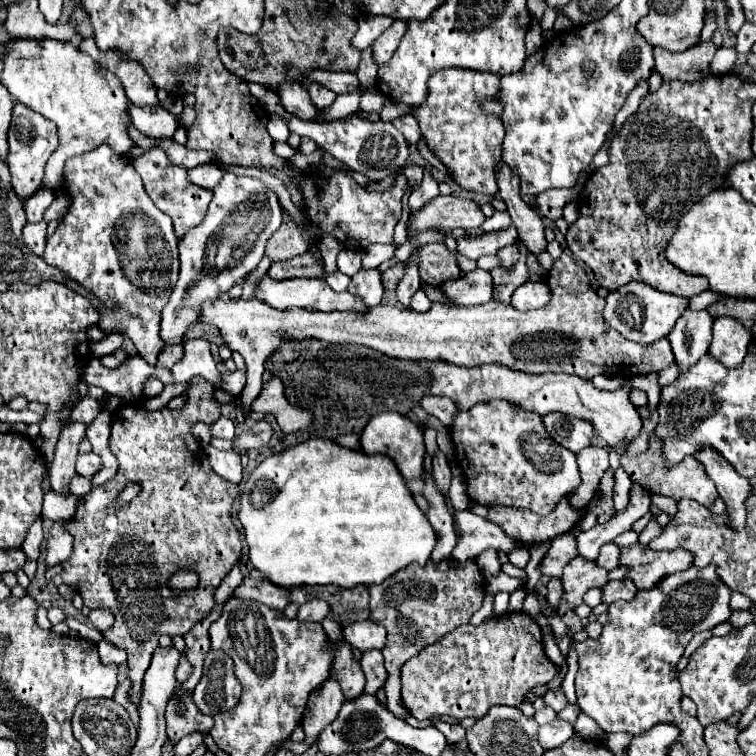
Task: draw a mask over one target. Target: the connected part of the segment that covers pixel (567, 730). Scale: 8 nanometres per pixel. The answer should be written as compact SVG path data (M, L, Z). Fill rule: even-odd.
M555 720L547 726L541 726L537 730L537 740L543 746L543 750L553 750L559 748L563 742L567 742L573 736L573 726L563 720Z

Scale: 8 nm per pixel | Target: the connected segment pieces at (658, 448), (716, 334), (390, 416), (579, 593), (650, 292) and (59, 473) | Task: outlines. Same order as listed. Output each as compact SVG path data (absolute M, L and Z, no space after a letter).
M651 432L649 448L647 448L645 454L641 454L637 458L627 458L625 452L623 452L621 458L619 458L619 462L621 462L623 470L629 474L631 482L639 484L643 490L649 490L653 494L663 494L663 496L669 496L673 500L691 498L691 500L697 500L699 504L703 504L707 508L719 496L717 490L715 490L715 484L707 478L707 474L703 474L703 466L699 466L699 462L695 462L695 458L685 458L681 464L667 468L665 462L663 462L663 442L659 442L659 438L655 436L655 432Z
M715 318L709 356L713 356L725 368L739 368L751 340L751 330L743 330L743 326L739 326L739 322L733 318Z
M381 412L381 414L375 414L367 422L367 426L363 428L359 444L361 444L361 450L365 454L383 454L383 456L389 456L395 462L399 474L403 474L405 480L419 478L423 474L423 454L425 454L423 428L417 422L401 416L399 412Z
M573 558L563 570L563 598L569 608L575 608L583 602L583 594L593 586L607 584L607 570L595 566L595 562L587 562L583 558Z
M629 282L627 286L621 286L619 290L615 290L607 296L607 306L603 310L603 318L613 330L617 330L627 340L633 340L639 344L651 344L661 338L667 338L667 334L675 326L677 318L687 310L687 302L689 300L675 298L673 294L663 294L647 284Z
M67 426L67 430L61 432L55 460L49 472L51 478L51 490L55 494L69 494L69 480L75 476L75 458L77 458L77 446L85 438L87 426Z

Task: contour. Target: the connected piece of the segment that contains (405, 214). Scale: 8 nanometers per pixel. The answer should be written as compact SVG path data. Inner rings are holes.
M409 186L405 195L403 196L403 199L402 199L402 207L403 207L402 216L401 216L401 218L400 218L400 220L399 220L397 226L395 227L395 230L394 230L393 242L394 242L394 245L396 247L402 245L407 240L406 222L409 218L408 198L412 192L411 191L412 189L410 189L410 188L412 188L412 187Z

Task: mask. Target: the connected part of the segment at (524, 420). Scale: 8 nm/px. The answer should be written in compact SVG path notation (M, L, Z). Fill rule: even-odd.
M507 400L479 402L471 410L459 412L451 424L451 440L455 446L455 456L465 474L467 496L481 506L515 506L527 508L541 516L547 516L557 502L579 486L579 468L575 454L559 446L545 430L541 416L527 412L517 404Z

